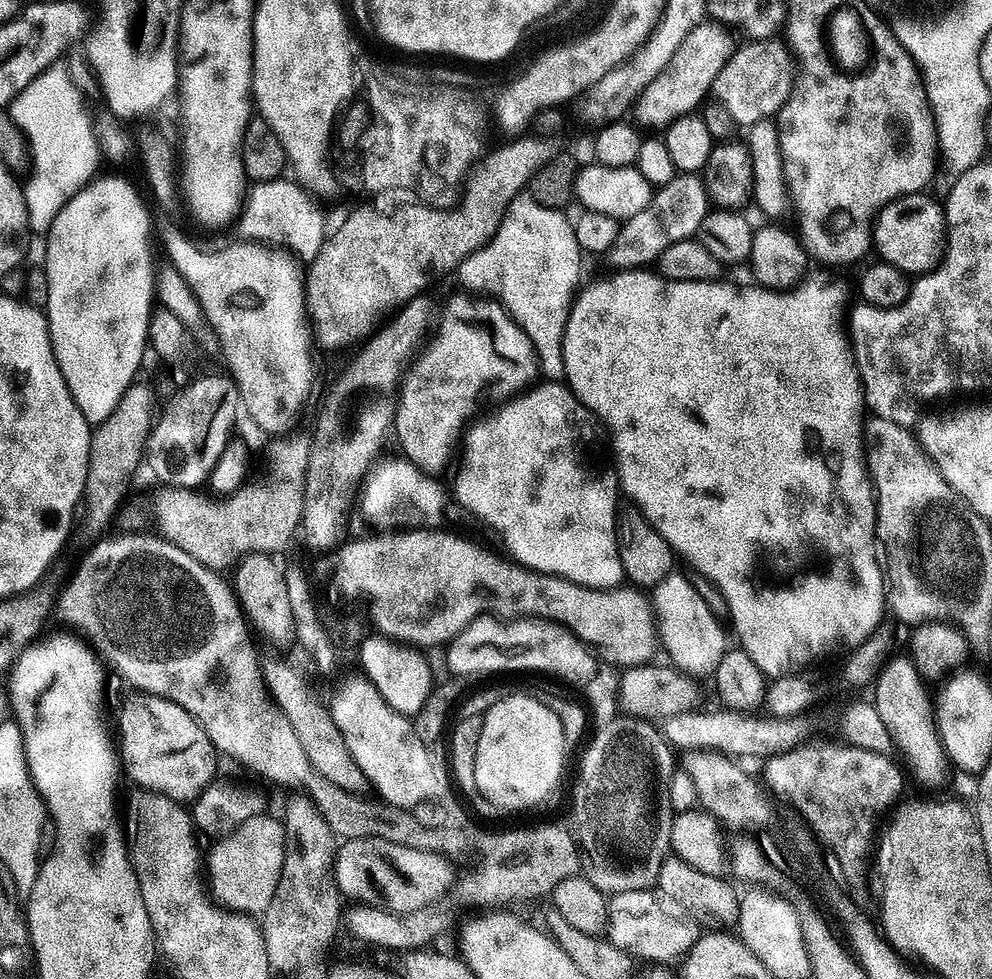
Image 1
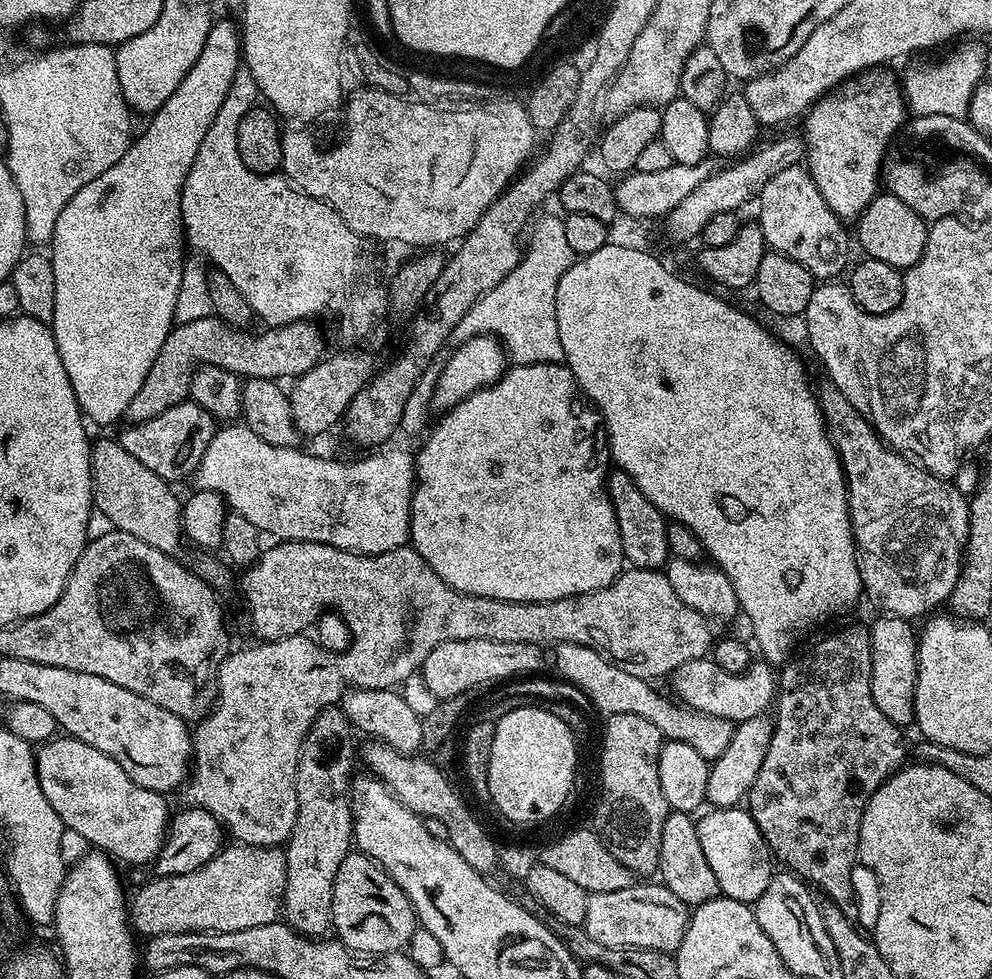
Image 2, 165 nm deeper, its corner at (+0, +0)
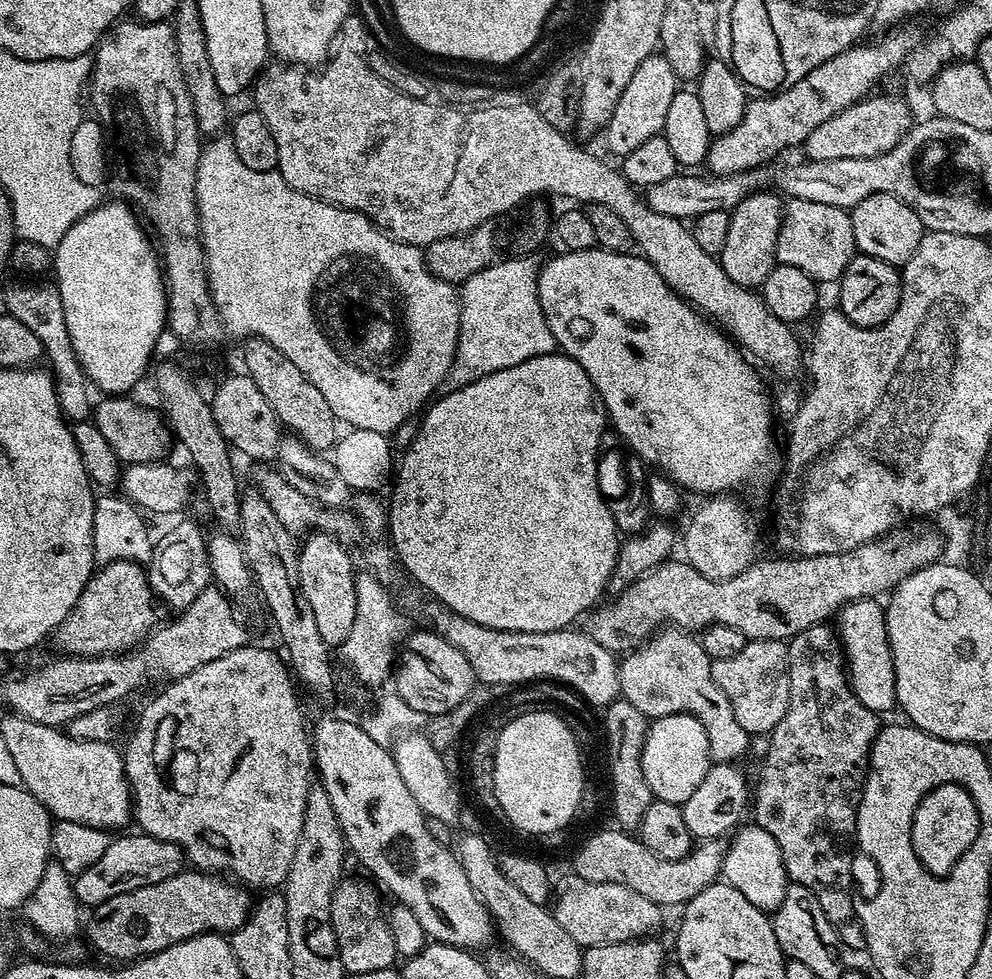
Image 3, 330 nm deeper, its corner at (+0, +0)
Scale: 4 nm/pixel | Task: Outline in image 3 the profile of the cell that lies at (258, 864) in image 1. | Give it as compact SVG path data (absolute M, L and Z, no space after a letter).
M185 870L185 871L179 872L178 874L174 874L174 878L166 878L162 882L154 882L150 886L142 886L142 890L130 890L130 894L118 894L118 898L110 898L106 902L102 902L98 907L91 909L90 915L92 915L92 917L90 917L89 920L87 917L87 920L86 920L86 932L87 932L87 928L88 928L88 940L89 940L89 941L87 940L87 943L90 945L90 948L91 948L90 943L92 943L92 948L94 951L101 952L101 954L104 956L109 956L109 958L112 959L109 961L112 961L112 962L135 962L143 957L153 956L153 954L155 954L156 952L161 952L163 948L170 947L171 944L177 944L178 942L182 942L183 940L193 940L194 937L201 936L203 934L203 932L219 932L221 934L231 934L231 933L235 932L236 929L241 928L247 922L248 913L251 912L254 907L253 897L250 898L250 897L248 897L248 895L250 895L250 892L247 887L239 886L237 883L231 882L229 879L226 879L223 875L213 874L211 872L202 872L199 870Z

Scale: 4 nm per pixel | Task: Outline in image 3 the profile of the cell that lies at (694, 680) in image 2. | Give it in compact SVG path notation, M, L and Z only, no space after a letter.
M749 640L744 645L742 654L734 654L734 658L713 660L712 673L714 682L718 682L722 694L730 698L730 706L734 708L734 718L738 718L738 726L750 734L756 732L771 733L778 722L786 714L790 706L790 674L788 673L788 645L782 640Z

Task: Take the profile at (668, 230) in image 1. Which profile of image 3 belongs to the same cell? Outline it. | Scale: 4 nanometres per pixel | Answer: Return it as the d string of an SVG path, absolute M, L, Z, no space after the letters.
M869 95L842 110L834 118L822 122L822 126L818 126L818 130L814 130L814 134L804 140L803 155L818 162L826 162L830 158L870 158L903 142L914 127L907 102L896 96L876 95Z

